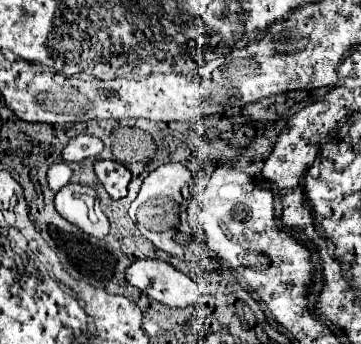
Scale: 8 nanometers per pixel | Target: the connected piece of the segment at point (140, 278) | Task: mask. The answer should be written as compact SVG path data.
M158 258L136 260L130 264L126 268L126 280L140 292L146 292L152 300L172 308L192 306L200 298L198 284L192 278Z

